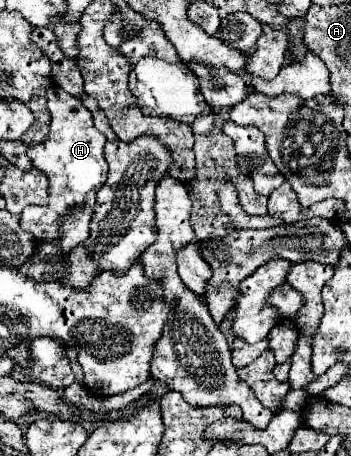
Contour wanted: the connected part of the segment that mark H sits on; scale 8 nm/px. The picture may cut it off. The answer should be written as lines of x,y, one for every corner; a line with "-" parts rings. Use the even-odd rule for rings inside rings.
51,85
47,89
47,107
51,113
49,137
27,151
33,165
49,175
49,201
43,207
29,205
21,213
21,227
39,243
53,243
63,253
89,239
89,223
95,209
97,187
105,183
107,161
103,159
105,135
93,125
91,111
87,111
81,99
71,97
61,87

